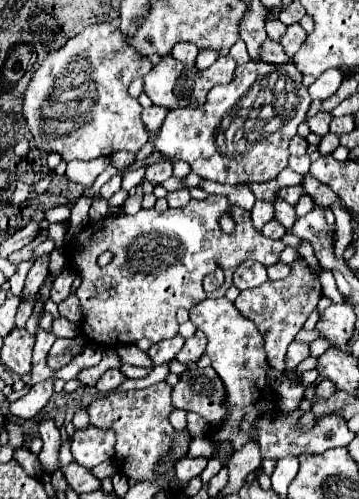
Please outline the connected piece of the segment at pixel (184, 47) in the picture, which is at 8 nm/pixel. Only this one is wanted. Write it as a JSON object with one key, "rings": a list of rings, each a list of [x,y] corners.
{"rings":[[[177,43],[177,47],[173,49],[173,57],[185,65],[195,65],[195,59],[199,55],[199,49],[195,45],[189,45],[189,43]]]}

